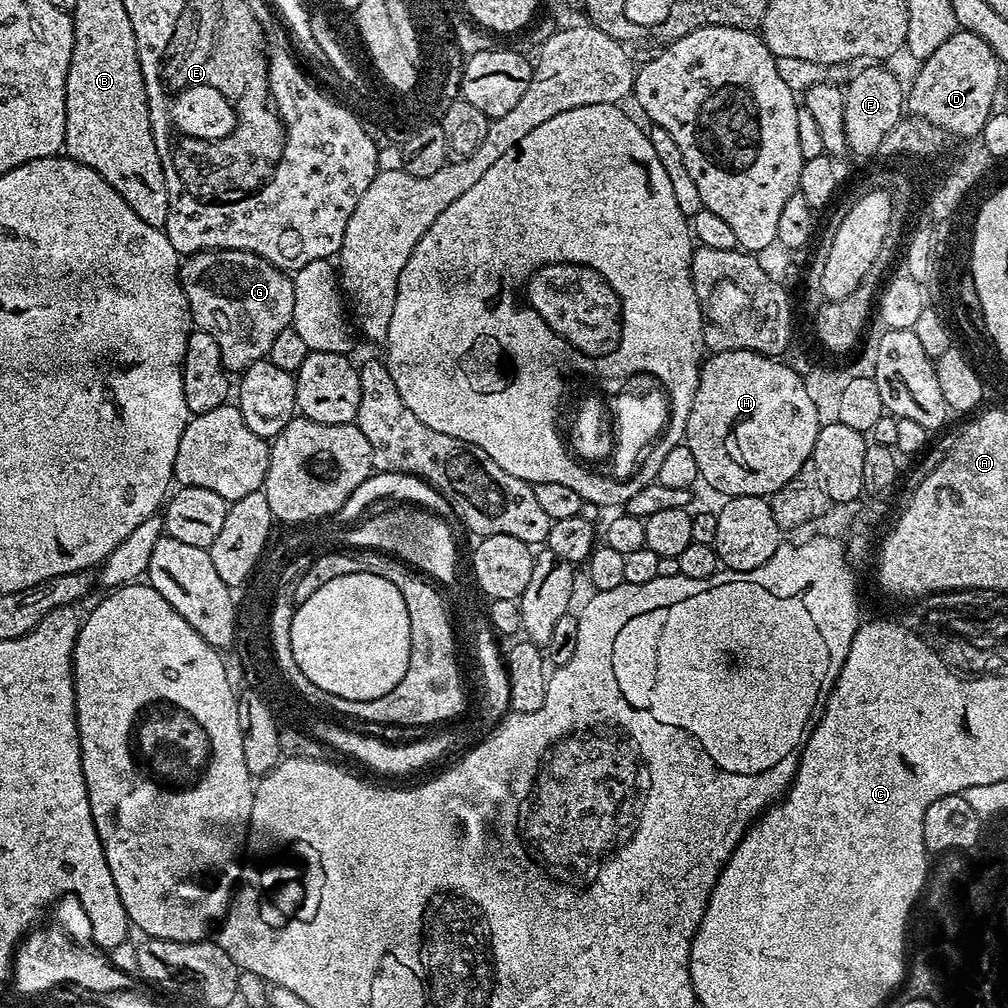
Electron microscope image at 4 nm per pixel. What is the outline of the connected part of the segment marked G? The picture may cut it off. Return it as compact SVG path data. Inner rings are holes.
M209 248L206 252L196 252L187 257L180 266L180 285L186 294L192 323L199 331L211 334L222 350L222 362L229 373L240 374L254 362L265 359L274 343L274 338L293 323L294 286L293 277L278 266L266 262L253 252L230 250L229 248Z

